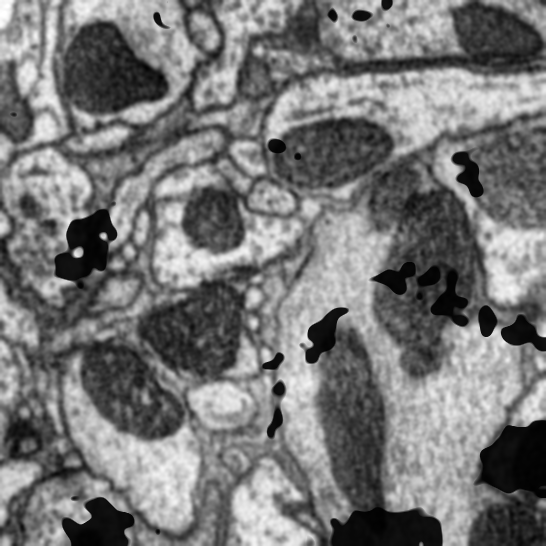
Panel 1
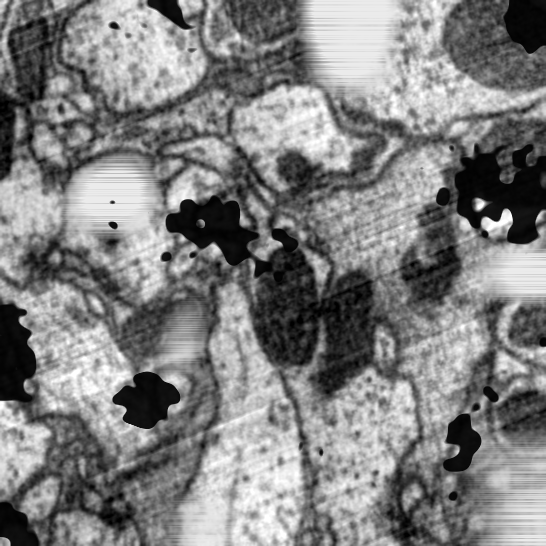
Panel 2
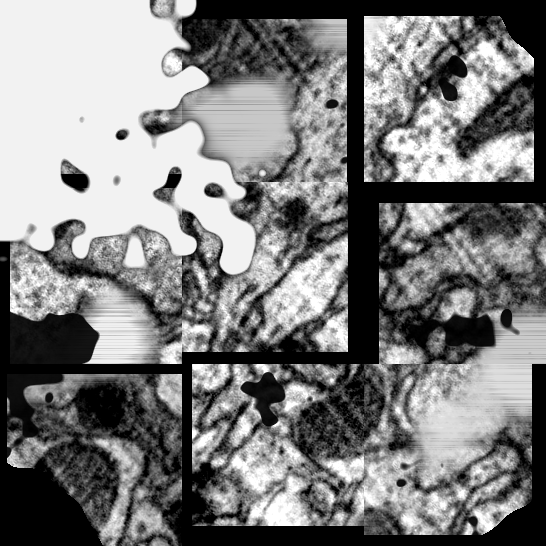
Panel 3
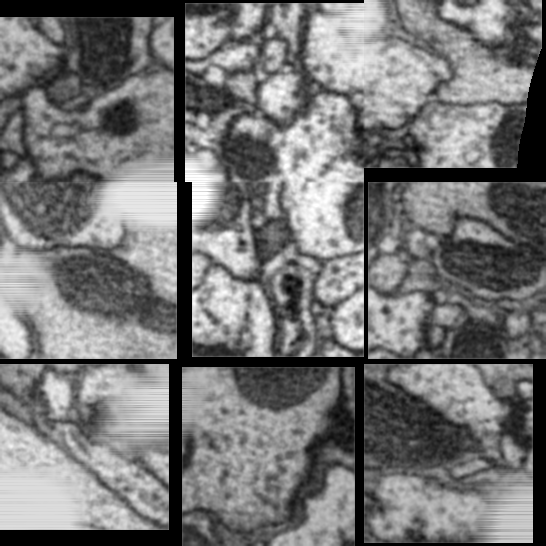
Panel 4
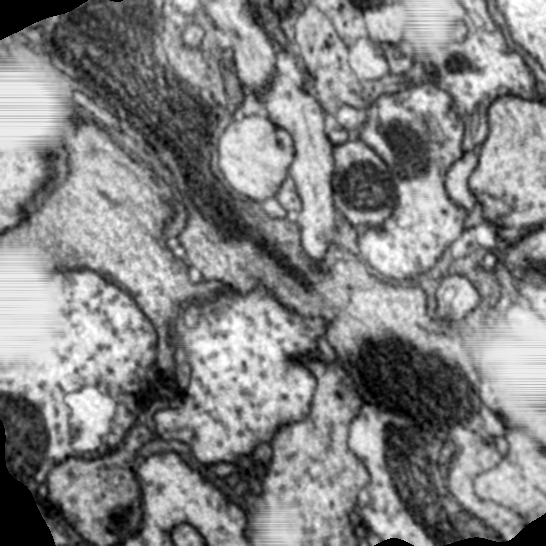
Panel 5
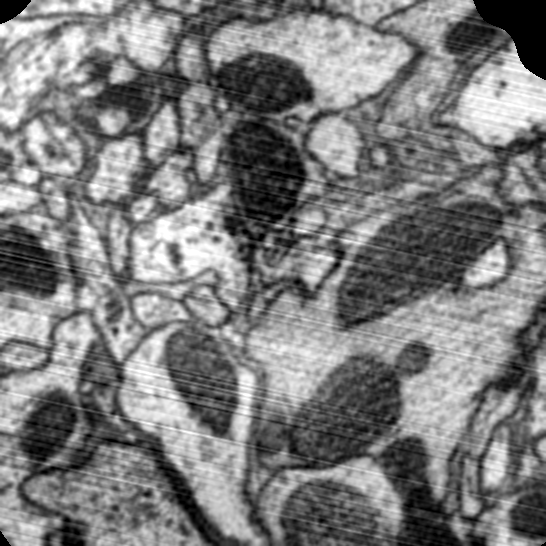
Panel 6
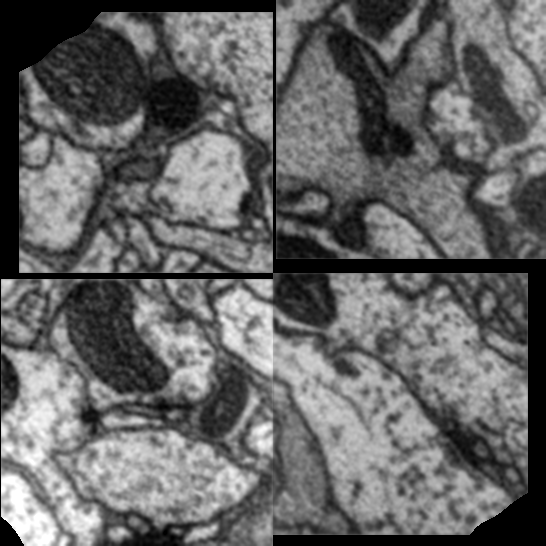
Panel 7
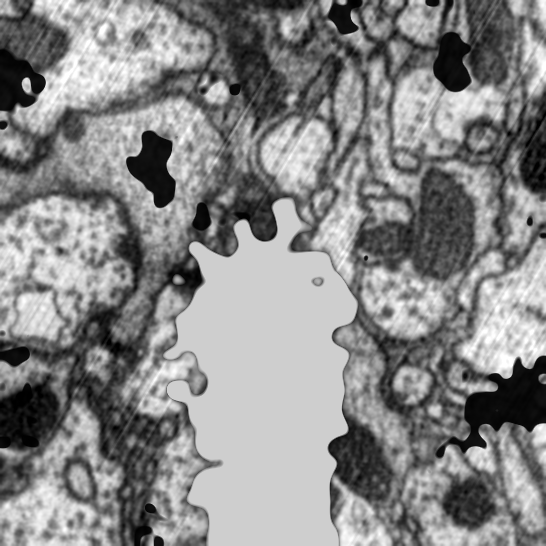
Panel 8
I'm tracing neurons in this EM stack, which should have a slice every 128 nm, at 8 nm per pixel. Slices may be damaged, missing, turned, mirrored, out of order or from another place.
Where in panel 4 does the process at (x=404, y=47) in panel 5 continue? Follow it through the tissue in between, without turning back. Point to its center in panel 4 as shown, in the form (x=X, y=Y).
(x=274, y=52)

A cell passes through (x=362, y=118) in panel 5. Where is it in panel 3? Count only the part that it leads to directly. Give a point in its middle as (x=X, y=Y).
(x=282, y=425)

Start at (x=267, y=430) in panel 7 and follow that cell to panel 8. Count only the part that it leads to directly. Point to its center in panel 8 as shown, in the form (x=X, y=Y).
(x=411, y=385)

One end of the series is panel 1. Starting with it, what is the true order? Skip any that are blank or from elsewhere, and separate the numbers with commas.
1, 6, 4, 2, 7, 3, 8, 5

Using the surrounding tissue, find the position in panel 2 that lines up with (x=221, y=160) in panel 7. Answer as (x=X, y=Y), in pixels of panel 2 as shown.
(x=303, y=133)

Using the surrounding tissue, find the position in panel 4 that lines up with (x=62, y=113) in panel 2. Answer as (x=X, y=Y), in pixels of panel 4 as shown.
(x=244, y=68)

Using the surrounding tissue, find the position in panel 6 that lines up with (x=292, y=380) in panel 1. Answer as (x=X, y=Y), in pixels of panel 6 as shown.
(x=370, y=227)

